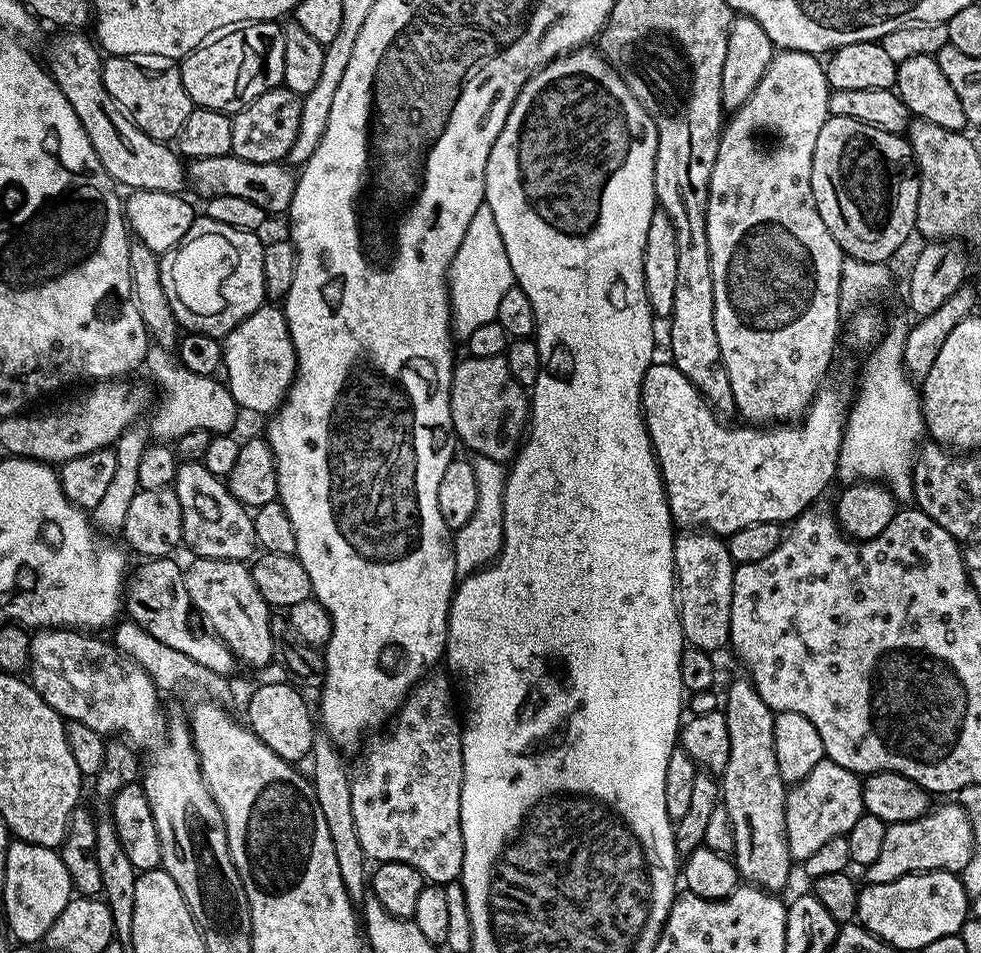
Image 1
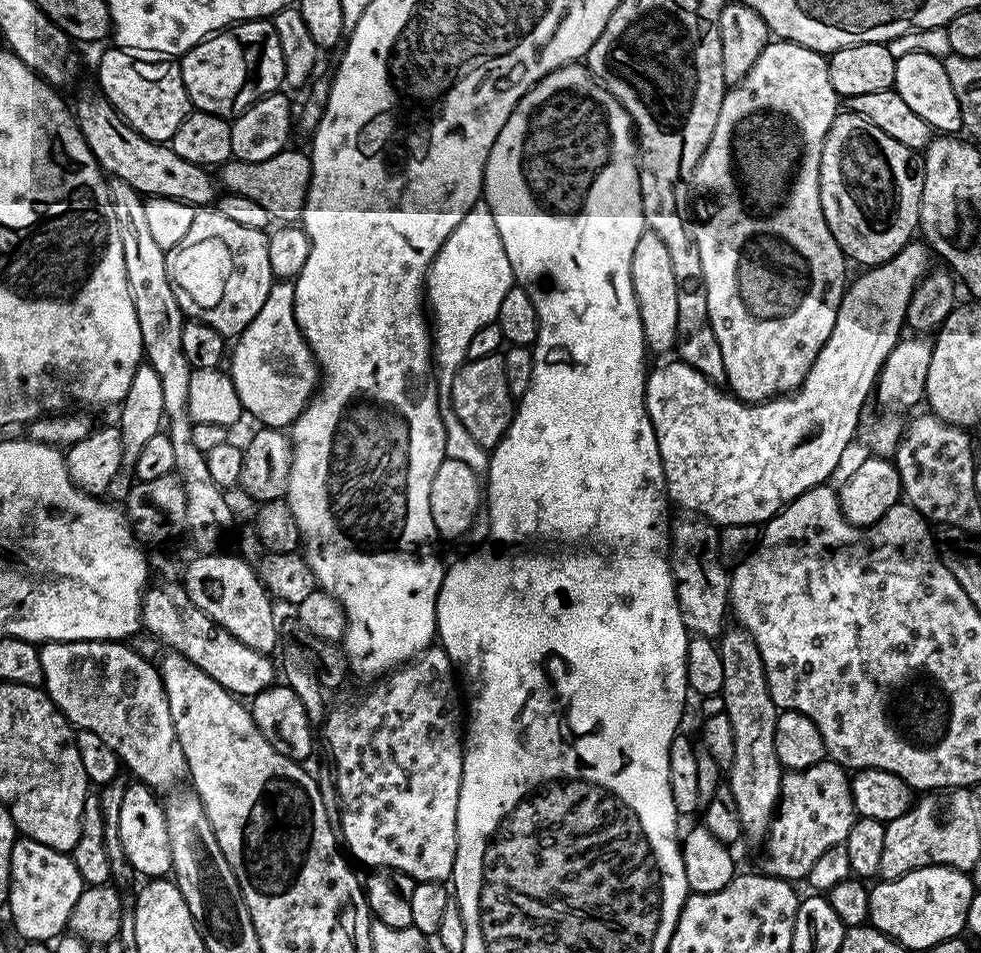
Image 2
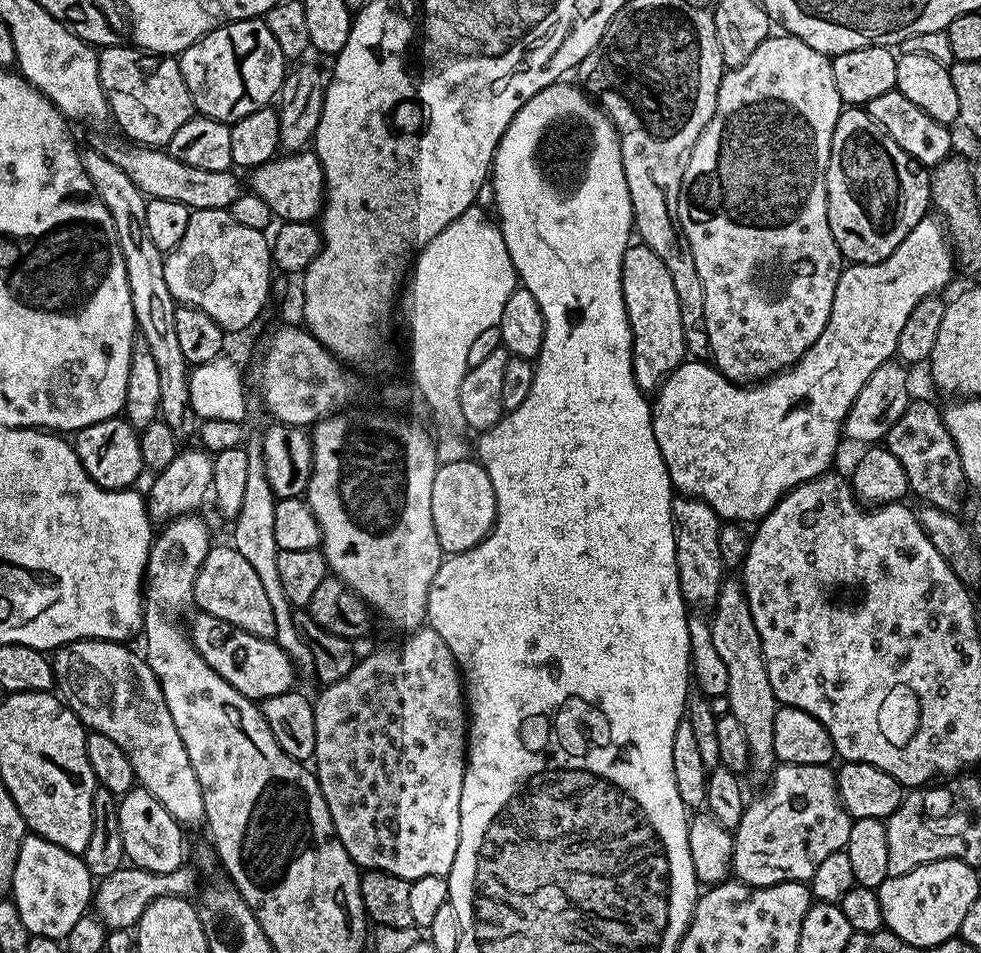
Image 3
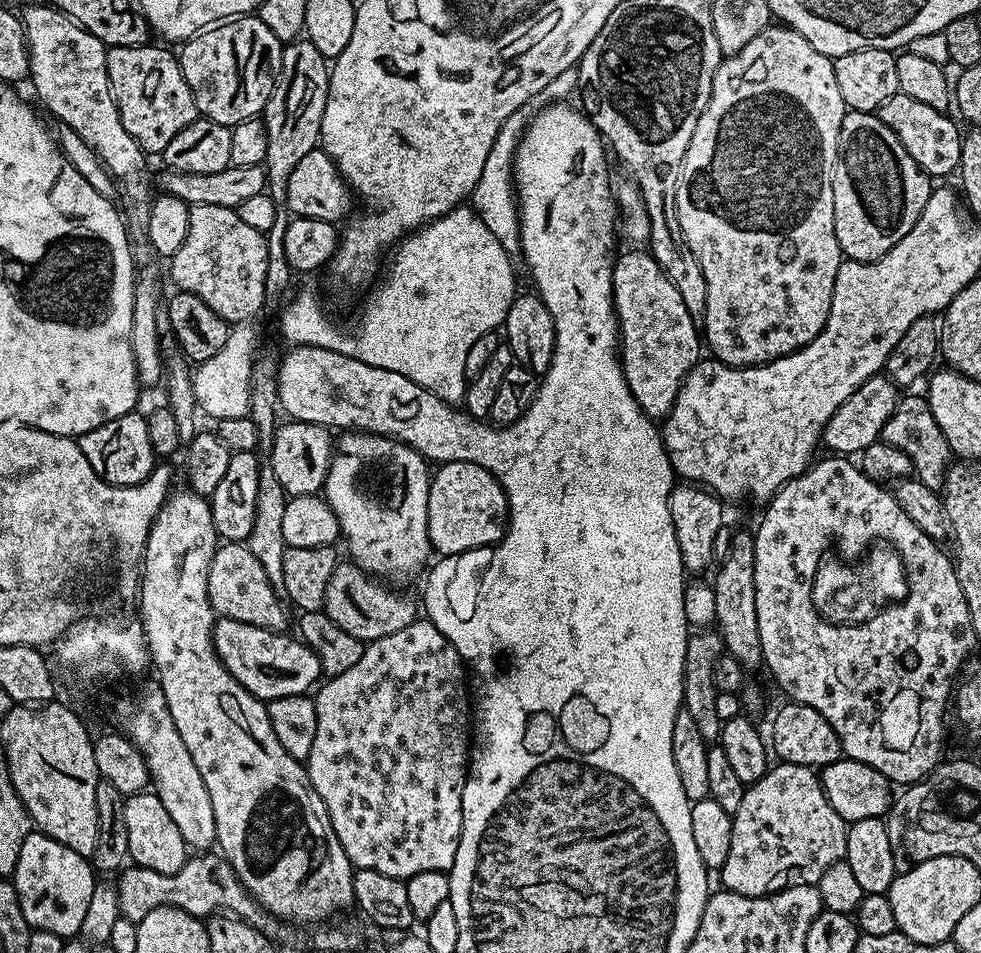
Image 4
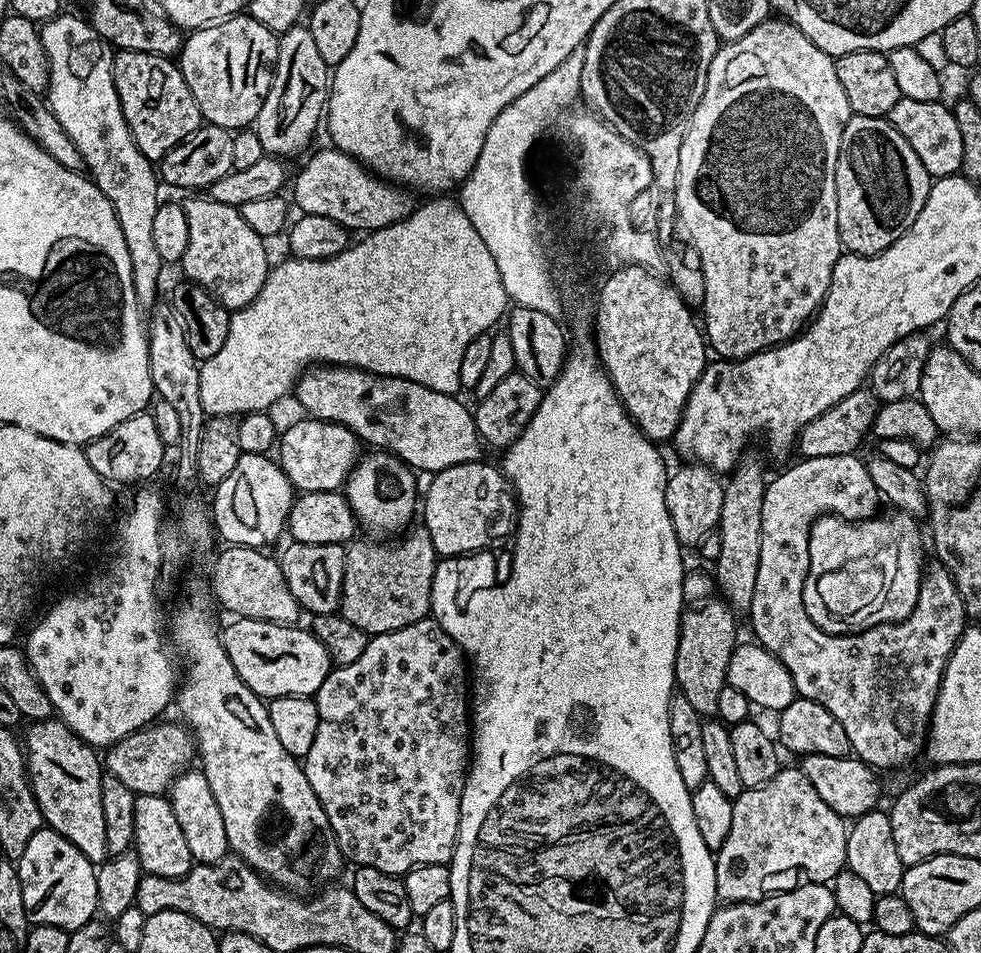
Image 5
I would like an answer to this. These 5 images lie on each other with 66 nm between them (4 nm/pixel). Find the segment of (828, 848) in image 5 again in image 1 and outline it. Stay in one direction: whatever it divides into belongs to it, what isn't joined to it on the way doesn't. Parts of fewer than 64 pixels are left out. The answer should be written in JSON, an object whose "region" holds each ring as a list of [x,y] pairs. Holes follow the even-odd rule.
{"region":[[[822,759],[806,778],[787,789],[785,802],[785,834],[788,836],[789,854],[793,861],[802,862],[819,850],[830,838],[847,836],[850,826],[865,815],[864,785],[855,772],[838,766],[830,759]]]}

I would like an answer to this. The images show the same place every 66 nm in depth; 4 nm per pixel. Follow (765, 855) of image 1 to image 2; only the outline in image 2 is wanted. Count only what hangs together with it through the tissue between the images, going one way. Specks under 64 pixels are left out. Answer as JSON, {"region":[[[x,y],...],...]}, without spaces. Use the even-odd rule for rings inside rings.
{"region":[[[739,626],[729,627],[718,642],[723,664],[723,690],[721,696],[725,702],[725,712],[730,718],[730,726],[734,731],[734,762],[726,772],[726,787],[731,790],[734,802],[738,805],[738,816],[742,821],[743,837],[760,843],[767,837],[772,818],[779,807],[781,778],[784,767],[777,756],[776,734],[777,718],[780,709],[770,698],[769,684],[766,682],[765,664],[761,651],[753,636]]]}

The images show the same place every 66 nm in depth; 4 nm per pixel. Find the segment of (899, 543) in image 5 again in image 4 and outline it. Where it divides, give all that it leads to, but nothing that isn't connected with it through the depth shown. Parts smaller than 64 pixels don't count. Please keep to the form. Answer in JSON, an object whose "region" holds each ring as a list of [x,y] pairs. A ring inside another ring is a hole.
{"region":[[[891,546],[869,547],[859,562],[840,560],[825,558],[817,563],[816,577],[812,583],[814,606],[820,617],[829,620],[831,624],[864,624],[880,609],[903,601],[908,593],[904,561]]]}

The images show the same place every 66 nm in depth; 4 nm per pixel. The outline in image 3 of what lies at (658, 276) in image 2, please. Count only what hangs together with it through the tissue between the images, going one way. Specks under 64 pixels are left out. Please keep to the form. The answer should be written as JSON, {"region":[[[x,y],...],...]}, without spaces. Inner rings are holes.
{"region":[[[629,243],[622,258],[622,294],[632,331],[632,365],[640,391],[655,393],[668,375],[686,359],[682,314],[678,310],[678,290],[670,279],[666,262],[645,244]]]}

